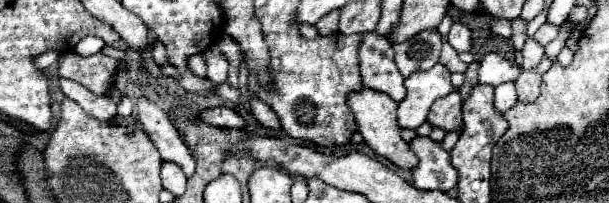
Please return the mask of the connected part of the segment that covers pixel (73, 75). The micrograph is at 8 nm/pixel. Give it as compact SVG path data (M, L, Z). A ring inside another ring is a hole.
M65 52L57 60L59 76L69 78L85 86L95 94L105 94L113 84L113 72L117 66L115 58L107 58L103 54L95 54L89 58L81 58L75 52Z

